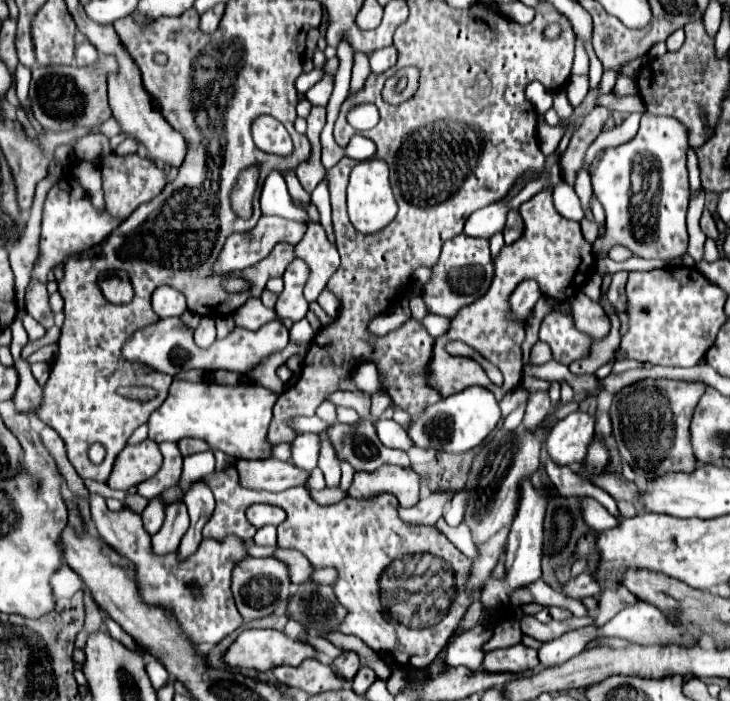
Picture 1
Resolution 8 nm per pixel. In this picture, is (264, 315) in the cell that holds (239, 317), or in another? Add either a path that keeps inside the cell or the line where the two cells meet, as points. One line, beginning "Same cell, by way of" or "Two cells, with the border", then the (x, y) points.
Same cell, by way of (247, 312)

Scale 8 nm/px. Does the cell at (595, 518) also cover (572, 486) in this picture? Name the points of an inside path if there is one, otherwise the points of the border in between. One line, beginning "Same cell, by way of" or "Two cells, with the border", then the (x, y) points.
Two cells, with the border (580, 497), (589, 496), (595, 498), (612, 516), (616, 516), (620, 520)

